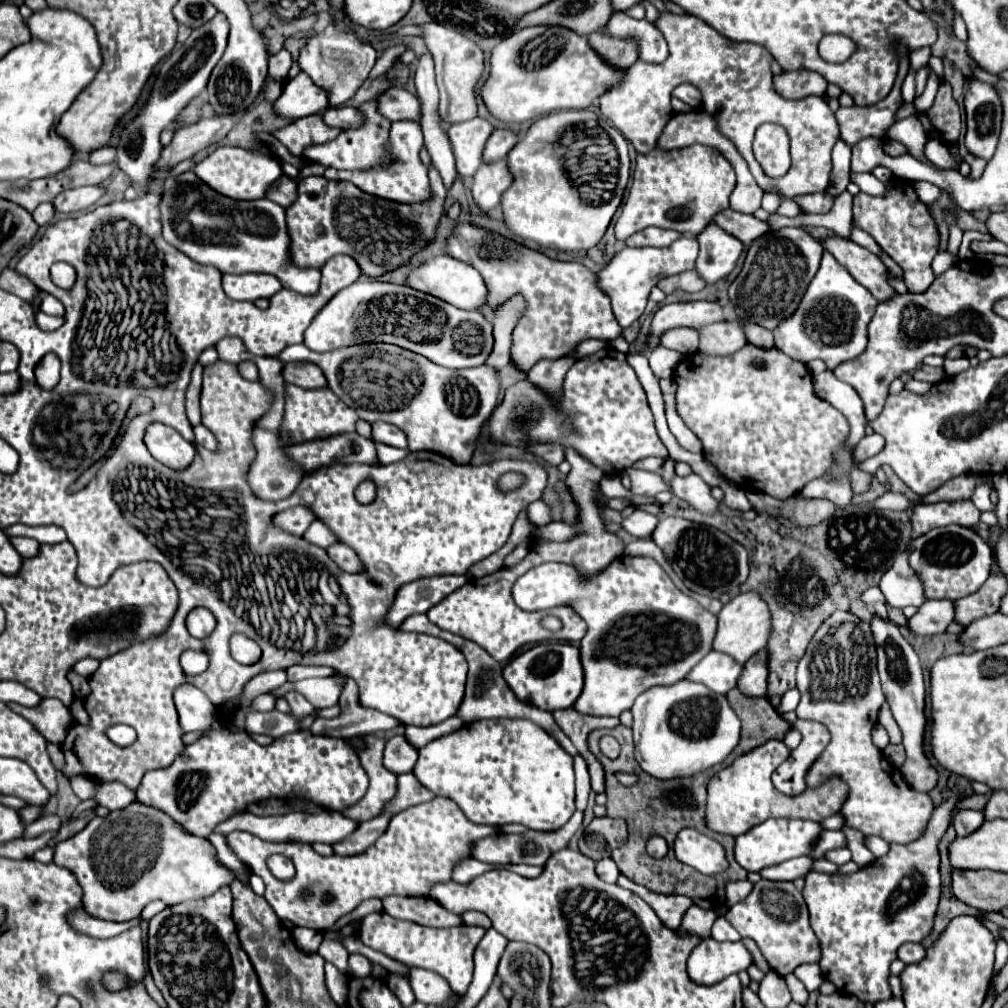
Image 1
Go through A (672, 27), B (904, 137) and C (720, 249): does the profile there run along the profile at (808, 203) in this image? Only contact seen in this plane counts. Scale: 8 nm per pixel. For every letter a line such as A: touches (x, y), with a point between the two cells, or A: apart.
A: touches (809, 194)
B: apart
C: apart

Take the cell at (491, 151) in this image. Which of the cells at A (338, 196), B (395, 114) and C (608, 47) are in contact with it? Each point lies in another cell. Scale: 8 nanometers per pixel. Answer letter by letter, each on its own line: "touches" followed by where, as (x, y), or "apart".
A: apart
B: apart
C: apart

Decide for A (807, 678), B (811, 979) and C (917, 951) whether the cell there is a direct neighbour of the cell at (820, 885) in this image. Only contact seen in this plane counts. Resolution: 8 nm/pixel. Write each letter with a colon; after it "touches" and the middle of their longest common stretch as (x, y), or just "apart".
A: touches (919, 836)
B: touches (820, 970)
C: touches (905, 943)

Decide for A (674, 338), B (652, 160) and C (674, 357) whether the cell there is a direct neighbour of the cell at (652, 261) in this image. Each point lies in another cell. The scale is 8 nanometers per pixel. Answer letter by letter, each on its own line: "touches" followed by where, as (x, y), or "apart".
A: apart
B: touches (688, 234)
C: apart

